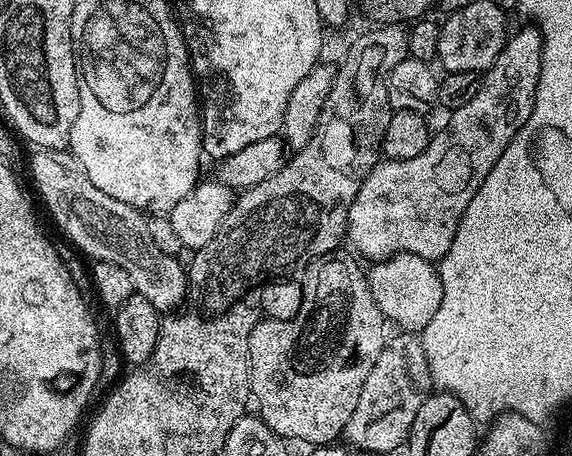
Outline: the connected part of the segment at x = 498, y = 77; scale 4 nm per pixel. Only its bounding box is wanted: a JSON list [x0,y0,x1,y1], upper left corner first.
[346,27,542,262]

